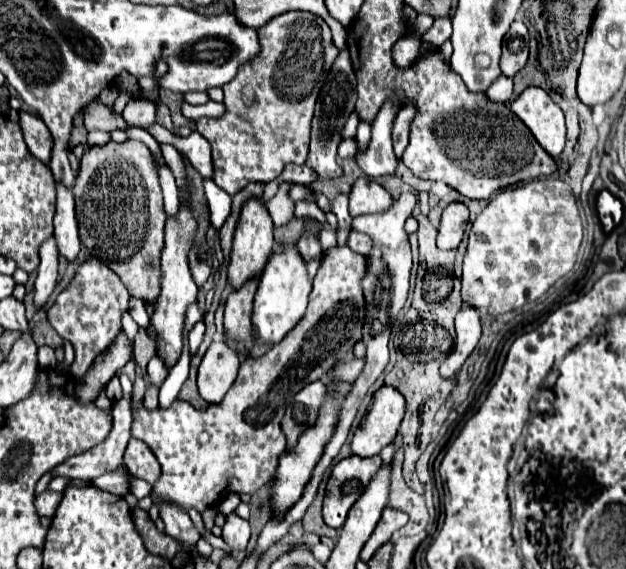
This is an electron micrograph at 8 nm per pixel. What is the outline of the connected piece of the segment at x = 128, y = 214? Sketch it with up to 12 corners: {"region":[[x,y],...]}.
{"region":[[143,142],[91,146],[81,244],[155,304],[167,214]]}

